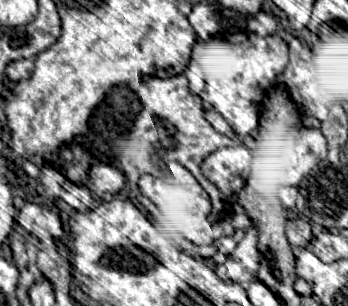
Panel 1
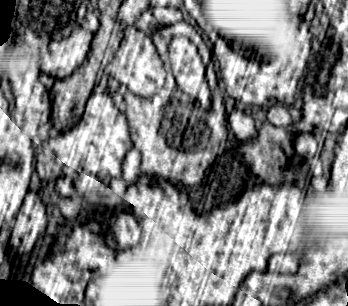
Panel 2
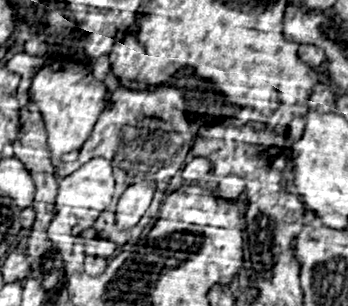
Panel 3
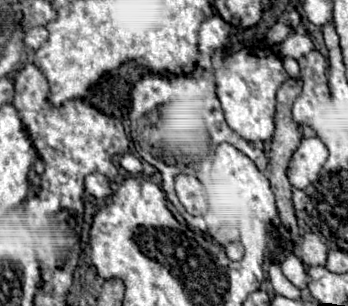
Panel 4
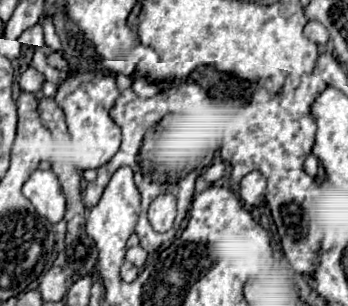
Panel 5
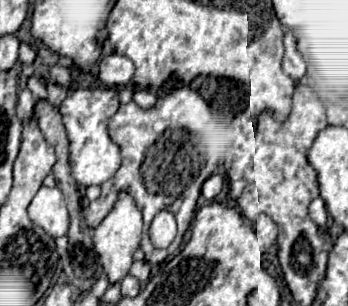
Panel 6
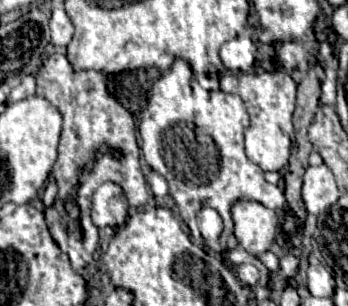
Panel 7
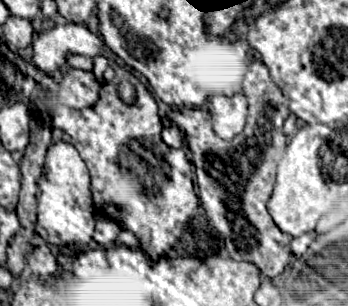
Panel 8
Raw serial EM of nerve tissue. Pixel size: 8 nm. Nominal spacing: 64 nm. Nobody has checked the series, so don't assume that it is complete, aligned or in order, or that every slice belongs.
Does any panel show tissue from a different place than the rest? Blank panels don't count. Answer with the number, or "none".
none

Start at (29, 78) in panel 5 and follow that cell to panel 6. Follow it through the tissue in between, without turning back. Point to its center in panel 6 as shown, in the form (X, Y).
(27, 102)

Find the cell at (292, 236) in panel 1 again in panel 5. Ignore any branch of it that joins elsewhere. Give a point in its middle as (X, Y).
(52, 288)

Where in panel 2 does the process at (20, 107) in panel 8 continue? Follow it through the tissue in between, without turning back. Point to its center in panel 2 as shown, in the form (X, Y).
(56, 58)

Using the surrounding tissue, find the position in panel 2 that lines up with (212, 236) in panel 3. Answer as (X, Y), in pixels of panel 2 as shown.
(272, 60)

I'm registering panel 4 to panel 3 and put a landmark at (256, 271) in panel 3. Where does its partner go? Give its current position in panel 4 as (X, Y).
(72, 268)

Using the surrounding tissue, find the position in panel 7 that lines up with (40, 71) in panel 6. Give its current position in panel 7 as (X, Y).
(312, 48)

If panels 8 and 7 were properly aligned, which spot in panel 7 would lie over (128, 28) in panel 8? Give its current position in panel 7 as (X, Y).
(212, 291)

